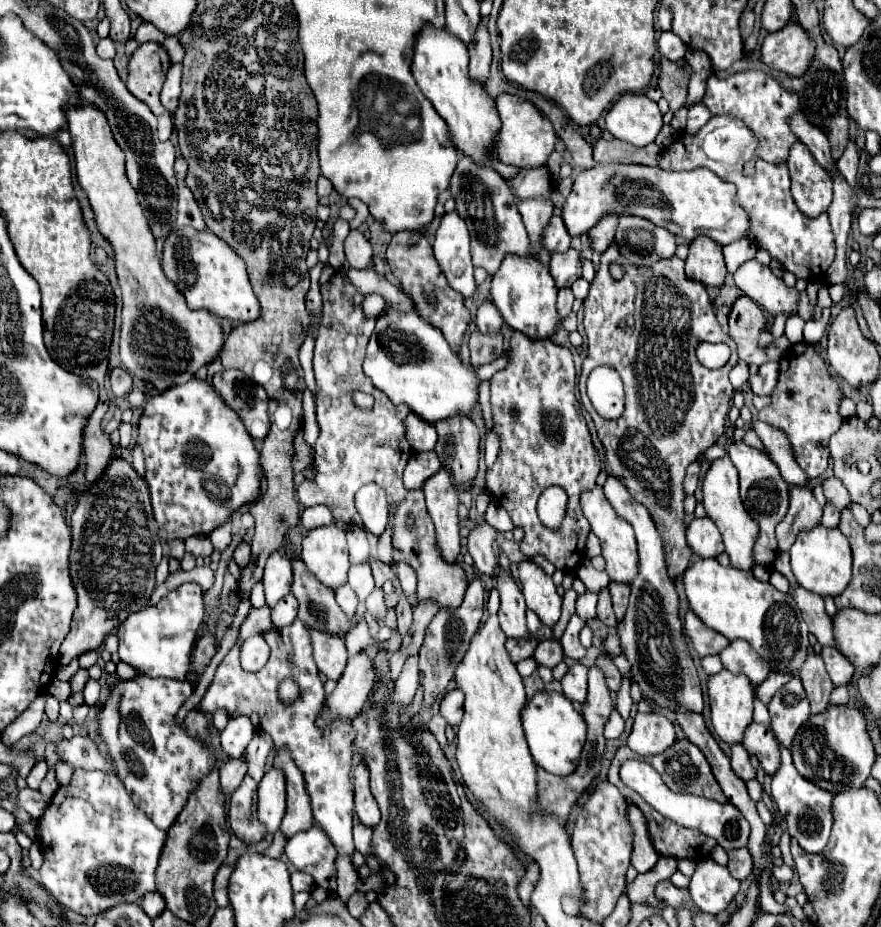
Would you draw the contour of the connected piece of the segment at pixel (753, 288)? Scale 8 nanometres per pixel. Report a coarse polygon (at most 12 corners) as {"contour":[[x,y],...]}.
{"contour":[[755,258],[733,274],[735,284],[771,316],[797,308],[787,288]]}

